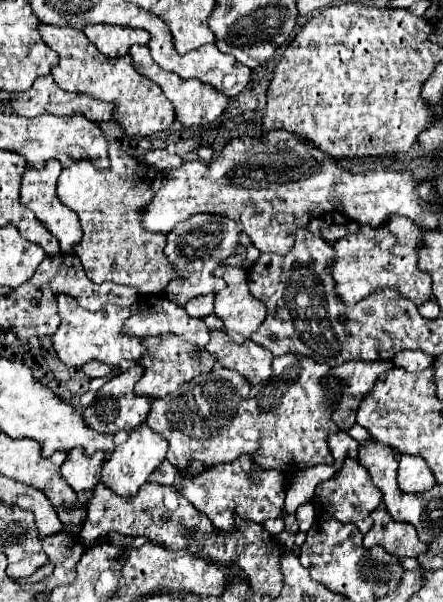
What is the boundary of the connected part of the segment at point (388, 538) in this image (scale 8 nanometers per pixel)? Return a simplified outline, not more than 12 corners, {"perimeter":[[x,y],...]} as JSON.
{"perimeter":[[383,506],[373,512],[365,548],[381,544],[399,558],[417,558],[427,544],[415,528],[395,522]]}

